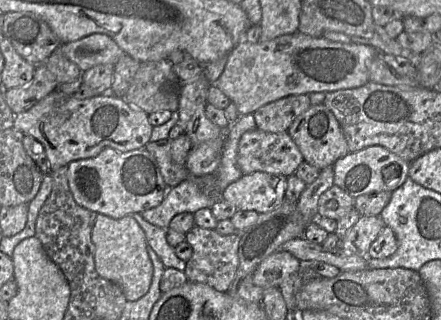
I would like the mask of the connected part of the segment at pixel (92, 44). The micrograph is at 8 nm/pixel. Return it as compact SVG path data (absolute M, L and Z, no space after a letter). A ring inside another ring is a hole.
M94 33L60 46L66 58L75 63L82 72L100 65L115 65L125 53L109 36Z

